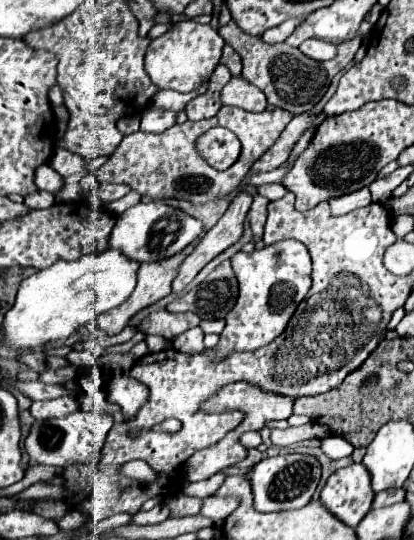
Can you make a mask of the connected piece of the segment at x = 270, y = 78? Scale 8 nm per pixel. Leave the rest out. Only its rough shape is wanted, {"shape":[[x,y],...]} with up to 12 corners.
{"shape":[[234,21],[218,29],[242,59],[242,79],[270,105],[310,111],[362,37],[342,41],[330,61],[286,43],[264,45]]}

